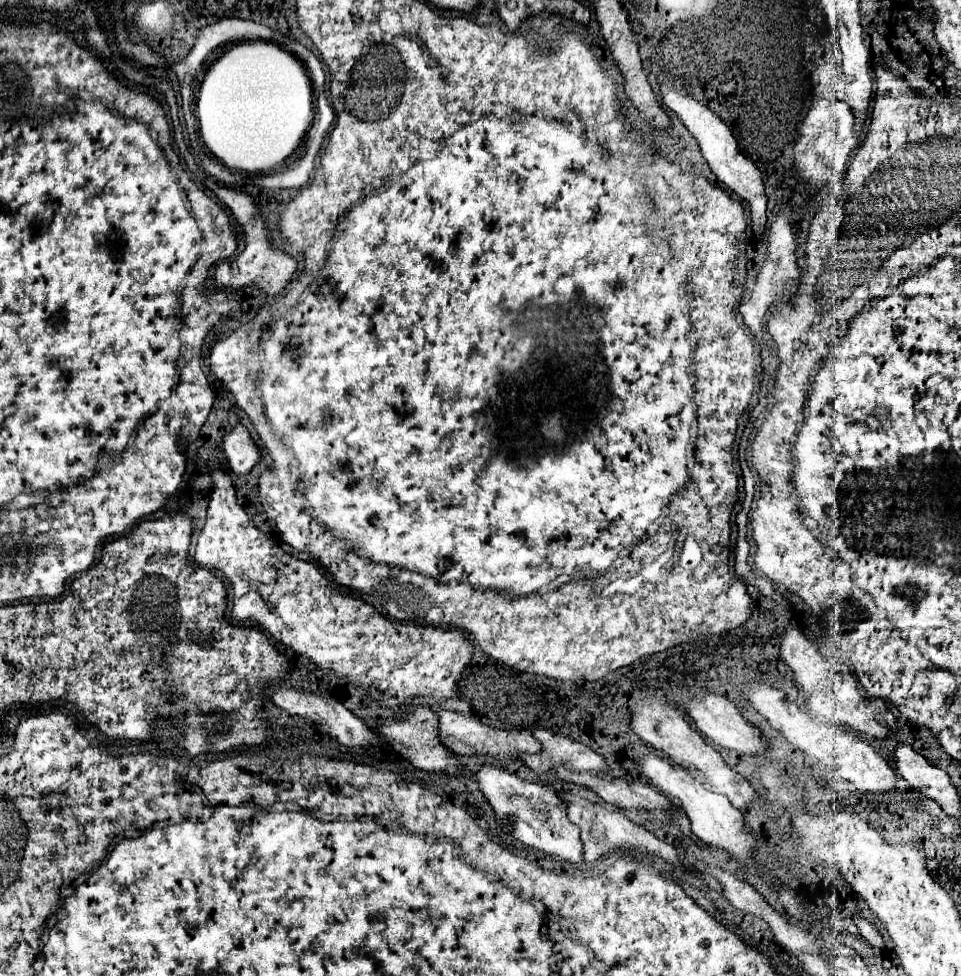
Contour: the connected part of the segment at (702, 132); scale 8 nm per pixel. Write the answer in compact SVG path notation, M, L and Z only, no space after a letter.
M662 83L662 95L664 95L664 103L682 119L686 129L700 143L702 155L708 161L712 173L718 177L718 181L724 183L730 191L734 191L736 197L740 197L742 201L748 203L750 219L752 219L752 231L754 231L754 235L760 237L764 233L764 229L766 229L766 203L768 203L768 197L764 193L764 181L762 181L760 169L756 169L752 159L748 159L748 157L744 157L740 153L732 131L708 107L704 107L702 103L698 103L696 99L688 97L688 95L682 95L682 93L674 91L668 83Z

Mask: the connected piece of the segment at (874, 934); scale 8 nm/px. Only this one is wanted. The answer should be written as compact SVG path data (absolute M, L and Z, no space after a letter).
M856 913L856 925L860 927L860 933L862 933L862 937L870 943L870 945L874 945L874 947L886 947L886 941L884 941L884 937L880 935L880 931L876 929L876 925L872 925L870 921L866 921L864 917L860 917L858 913Z

